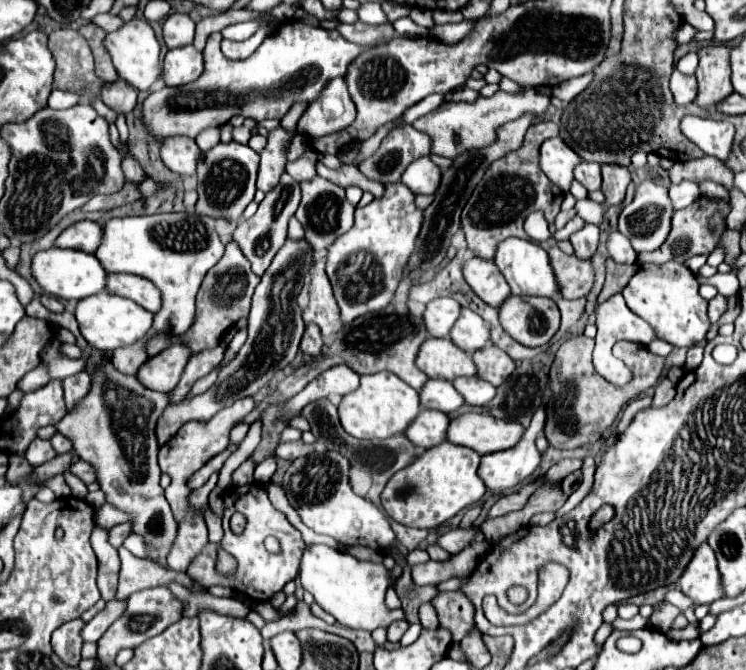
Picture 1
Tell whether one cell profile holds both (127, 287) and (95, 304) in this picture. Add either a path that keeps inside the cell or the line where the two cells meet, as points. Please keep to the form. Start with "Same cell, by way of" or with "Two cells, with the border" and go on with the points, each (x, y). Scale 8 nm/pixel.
Two cells, with the border (106, 290), (108, 293), (131, 299), (154, 314)

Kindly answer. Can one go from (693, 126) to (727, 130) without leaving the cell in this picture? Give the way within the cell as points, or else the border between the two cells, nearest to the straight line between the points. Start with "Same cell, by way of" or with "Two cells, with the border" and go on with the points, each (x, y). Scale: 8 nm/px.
Same cell, by way of (710, 128)

